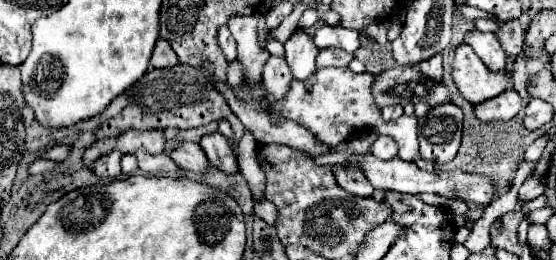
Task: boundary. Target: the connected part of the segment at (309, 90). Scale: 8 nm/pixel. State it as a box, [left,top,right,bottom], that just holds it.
[272,68,418,162]

